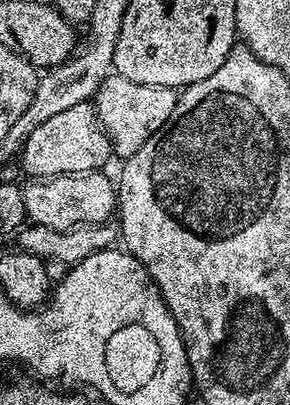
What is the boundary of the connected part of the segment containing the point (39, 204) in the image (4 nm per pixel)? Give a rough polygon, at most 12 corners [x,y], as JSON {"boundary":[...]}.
{"boundary":[[101,170],[37,178],[25,215],[66,232],[117,212]]}

